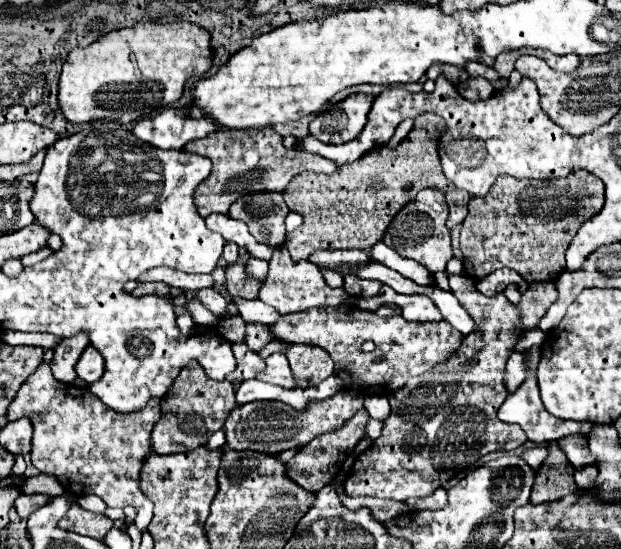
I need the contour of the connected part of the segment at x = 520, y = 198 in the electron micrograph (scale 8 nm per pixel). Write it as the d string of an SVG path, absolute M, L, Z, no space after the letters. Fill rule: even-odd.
M585 170L581 172L581 176L555 180L517 180L511 176L499 176L487 196L471 198L469 214L461 224L461 252L465 274L473 280L481 280L483 276L499 268L513 268L525 278L527 284L551 282L559 272L565 270L565 250L569 248L579 226L587 218L595 216L603 208L603 202L603 182Z

